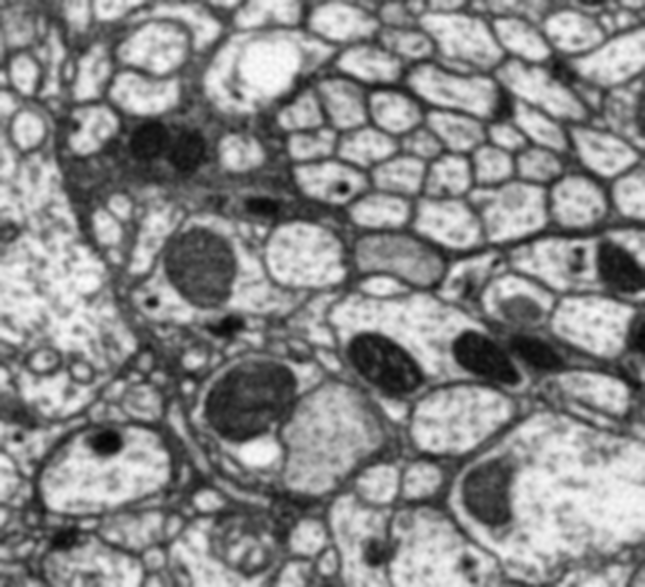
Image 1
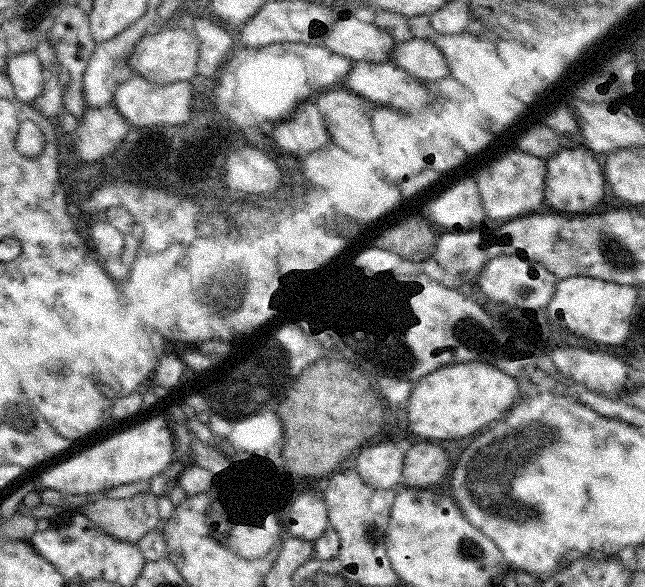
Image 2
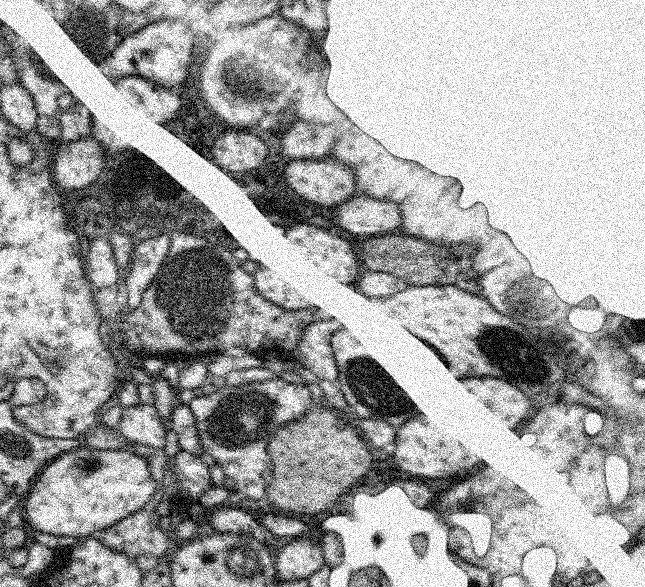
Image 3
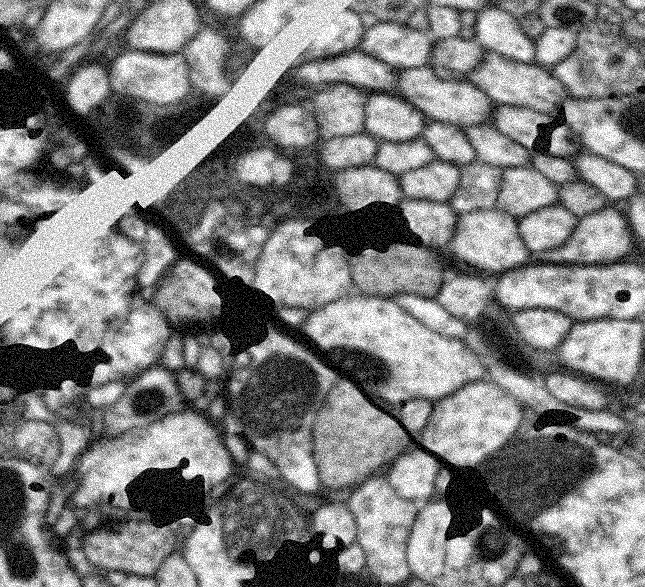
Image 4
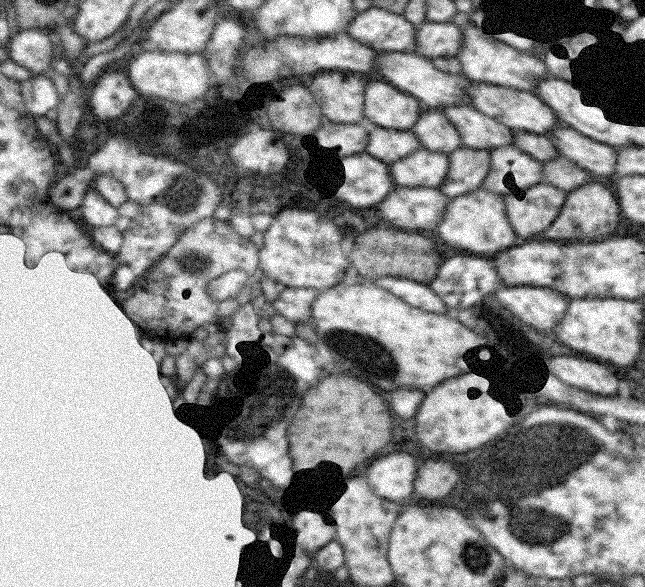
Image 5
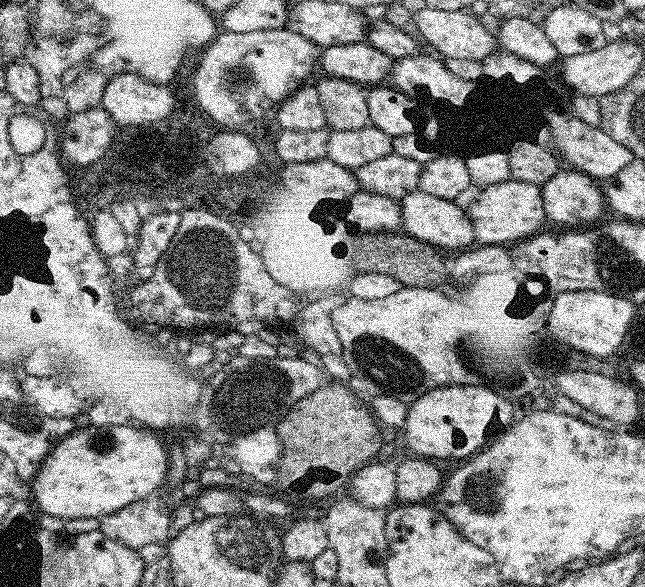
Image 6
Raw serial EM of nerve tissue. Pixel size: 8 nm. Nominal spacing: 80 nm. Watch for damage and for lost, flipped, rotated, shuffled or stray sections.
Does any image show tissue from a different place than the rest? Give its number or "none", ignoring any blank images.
none

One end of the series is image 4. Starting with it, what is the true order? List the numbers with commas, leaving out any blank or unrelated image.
4, 5, 2, 1, 6, 3

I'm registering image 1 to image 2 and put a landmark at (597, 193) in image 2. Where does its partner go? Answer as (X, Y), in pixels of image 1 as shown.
(604, 216)

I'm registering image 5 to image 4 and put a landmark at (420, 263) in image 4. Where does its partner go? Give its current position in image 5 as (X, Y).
(415, 249)

